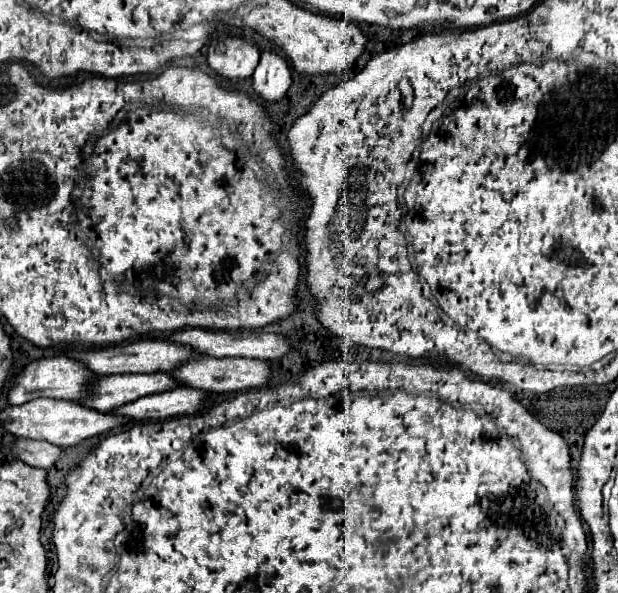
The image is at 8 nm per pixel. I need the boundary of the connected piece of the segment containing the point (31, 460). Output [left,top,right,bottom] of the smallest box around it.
[11,440,61,468]

